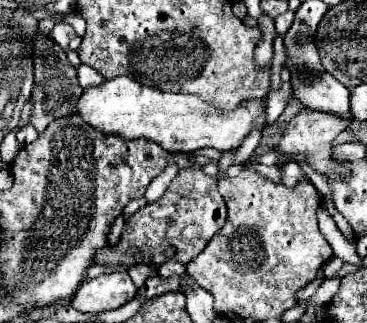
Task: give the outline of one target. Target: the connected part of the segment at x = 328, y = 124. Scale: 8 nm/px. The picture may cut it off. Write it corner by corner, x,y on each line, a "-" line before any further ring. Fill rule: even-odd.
303,109
301,113
297,113
291,121
289,121
289,129
285,129
285,133
281,135
281,141
279,145
275,147
275,153
281,155
283,159
279,161
279,167
283,167
285,163
289,163
289,157
295,157
295,155
305,155
305,163
319,171
319,173
325,173
329,177
342,177
349,175
351,170
348,165
335,166
329,161
331,157
331,147
333,147
333,139
343,131
347,129
349,121
347,119
341,119
341,117
335,117
335,115
325,115
325,113
319,113
319,111
311,111
311,109

